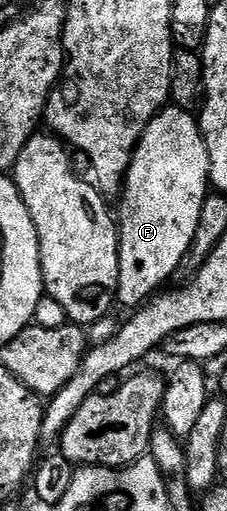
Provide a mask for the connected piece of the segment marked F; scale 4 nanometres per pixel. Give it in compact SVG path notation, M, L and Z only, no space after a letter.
M168 105L163 108L159 114L154 115L145 129L145 133L140 137L139 144L135 146L135 152L131 158L131 164L127 170L127 177L123 180L123 189L121 198L118 200L119 211L117 207L117 226L119 228L119 293L117 296L120 304L138 309L156 294L164 286L163 283L170 275L174 276L179 269L179 262L185 257L189 245L193 241L193 233L197 233L197 221L201 217L201 205L209 193L209 180L211 177L211 162L209 161L209 149L203 140L203 131L199 128L198 118L190 110L174 105Z

